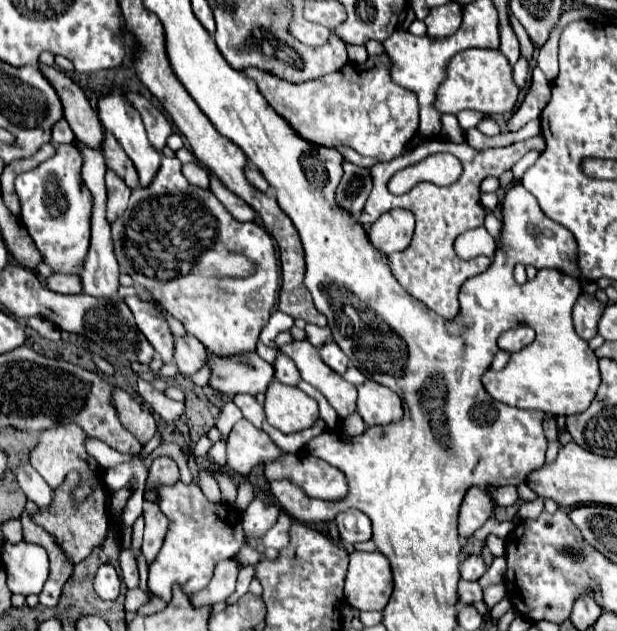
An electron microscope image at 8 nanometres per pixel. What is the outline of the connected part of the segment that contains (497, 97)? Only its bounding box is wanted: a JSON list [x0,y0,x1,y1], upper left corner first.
[437,50,519,114]

